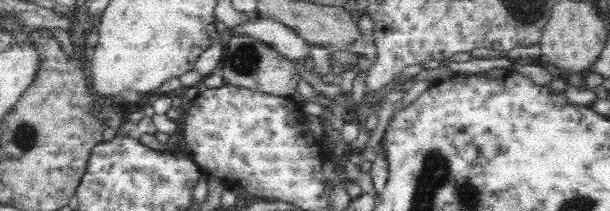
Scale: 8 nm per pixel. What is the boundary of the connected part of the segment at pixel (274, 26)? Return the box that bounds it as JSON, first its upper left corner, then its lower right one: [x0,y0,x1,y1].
[232,17,313,64]

